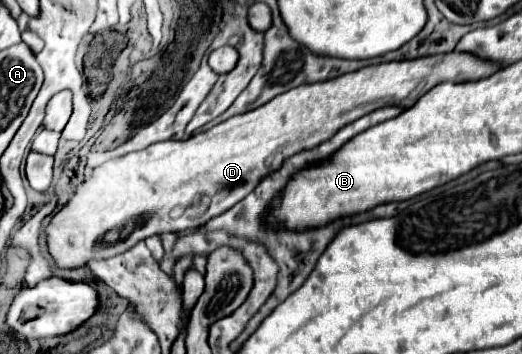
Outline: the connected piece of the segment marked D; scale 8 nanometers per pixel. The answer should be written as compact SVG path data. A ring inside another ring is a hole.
M449 53L443 57L421 57L415 61L391 61L369 65L359 71L339 75L329 81L311 83L295 87L283 95L277 95L269 103L247 111L243 115L229 117L227 121L201 131L185 141L163 141L149 145L147 149L111 159L93 171L93 177L79 185L73 199L51 219L47 225L47 245L49 253L59 267L79 267L89 259L107 259L131 249L135 243L163 233L179 233L191 227L205 225L211 217L221 215L235 203L245 199L257 183L267 175L277 171L285 159L305 149L313 149L319 143L333 137L347 123L387 105L413 107L429 89L443 81L467 83L493 75L499 65L481 61L469 53Z

